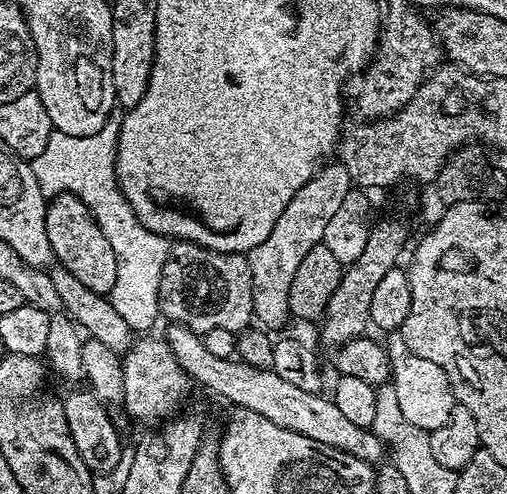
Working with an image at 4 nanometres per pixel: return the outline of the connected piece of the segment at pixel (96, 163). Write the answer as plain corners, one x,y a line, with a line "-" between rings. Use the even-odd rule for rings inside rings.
113,113
105,125
101,125
101,129
89,137
73,137
69,133
52,130
45,149
41,149
38,157
30,160
30,164
44,195
75,195
91,210
101,233
105,233
113,249
113,257
117,257
117,281
109,296
113,309
121,313
125,325
129,325
132,332
147,333
154,325
155,318
158,320
161,315
159,282
161,269
167,260
169,240
165,235
145,229
121,193
115,176
119,120
120,116

